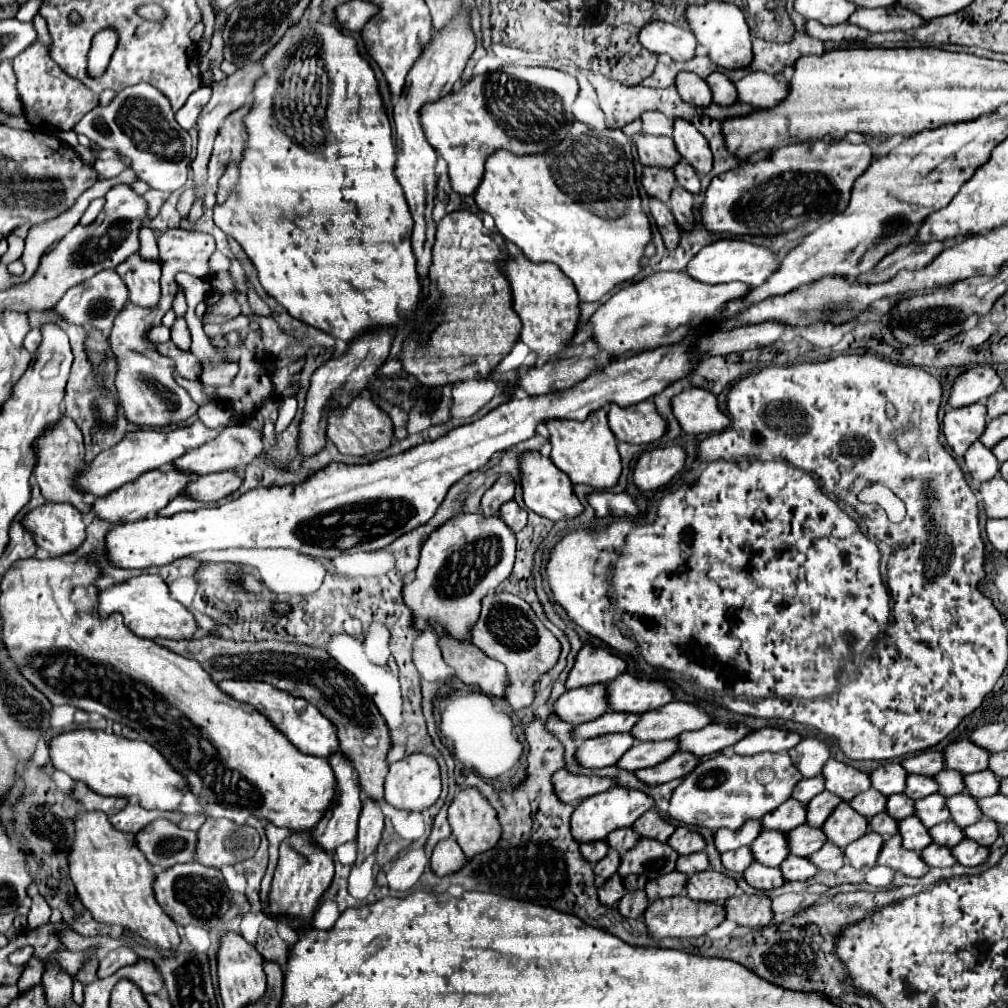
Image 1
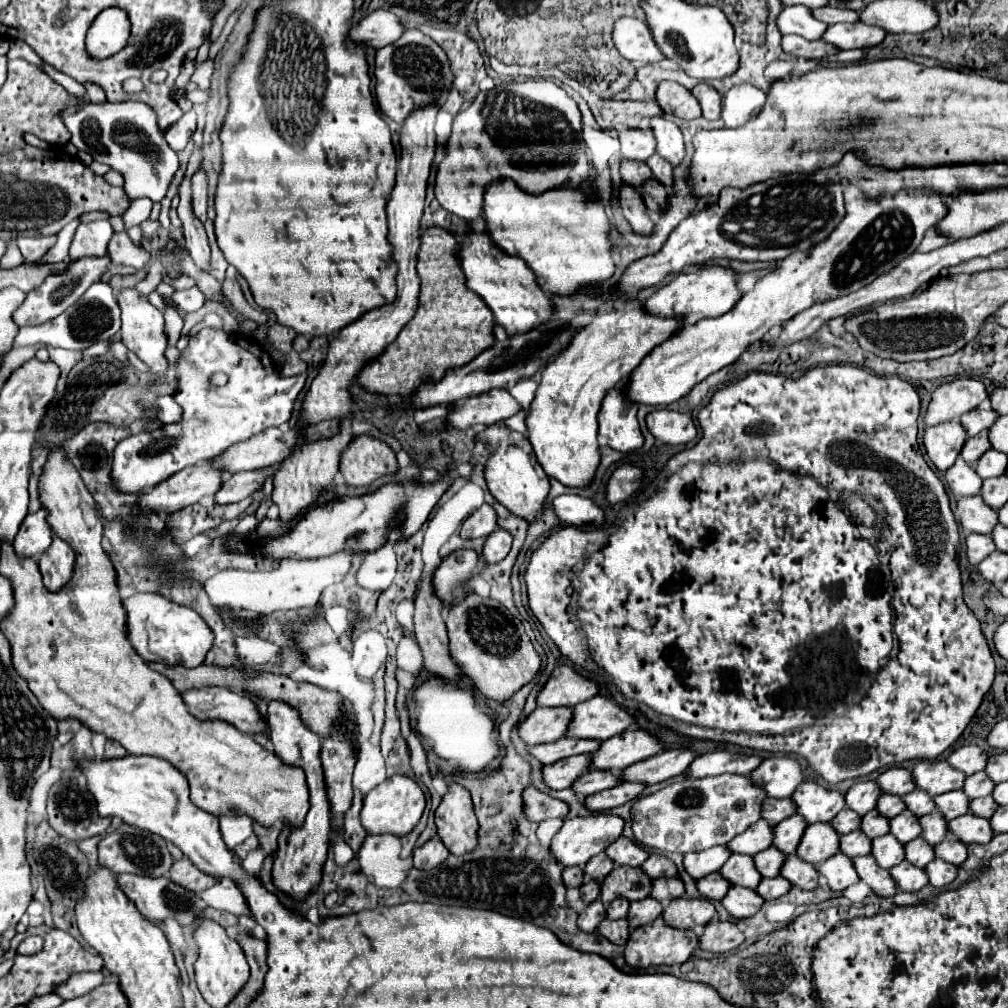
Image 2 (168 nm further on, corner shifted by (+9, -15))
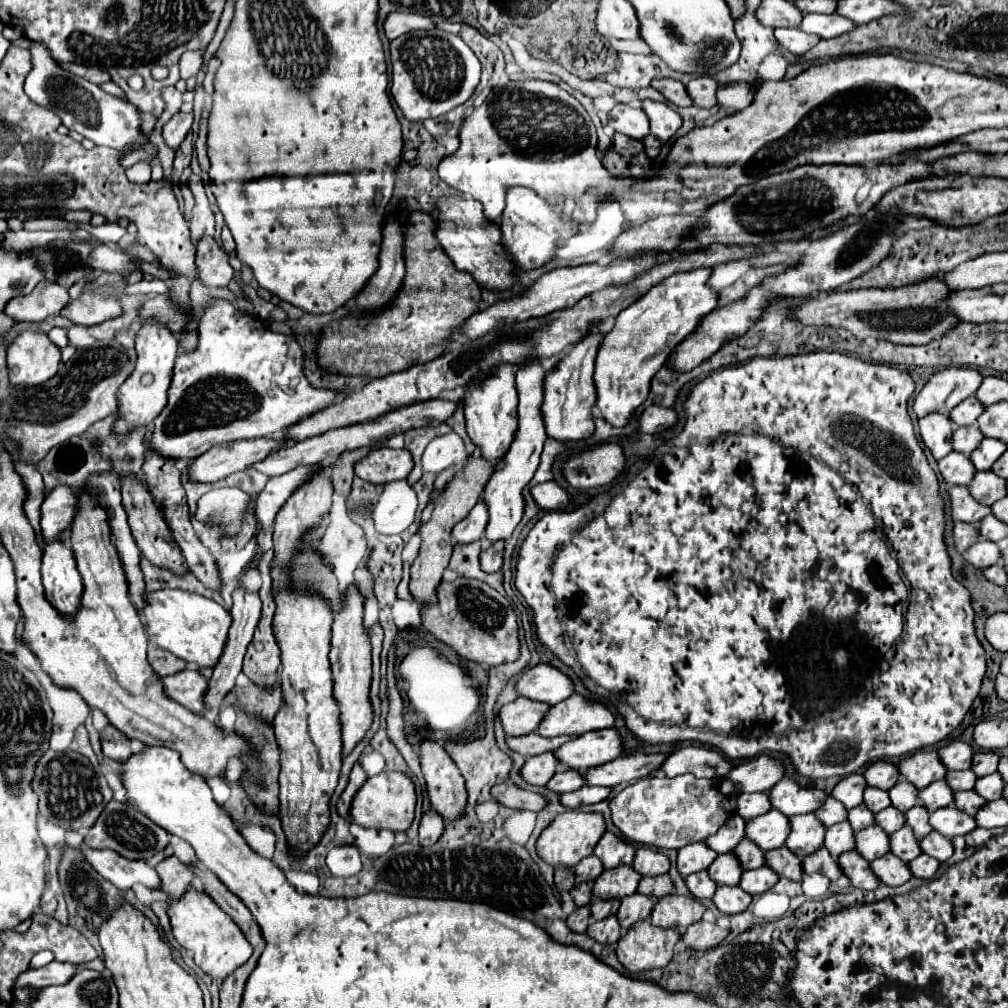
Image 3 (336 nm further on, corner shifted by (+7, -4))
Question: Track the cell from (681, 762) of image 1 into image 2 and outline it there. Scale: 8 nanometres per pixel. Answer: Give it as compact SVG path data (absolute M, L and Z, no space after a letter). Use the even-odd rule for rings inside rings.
M623 782L623 784L617 784L617 786L609 788L609 790L587 796L583 800L583 804L591 812L605 812L605 810L611 810L615 806L621 806L625 802L635 800L643 790L645 790L643 784L625 784Z

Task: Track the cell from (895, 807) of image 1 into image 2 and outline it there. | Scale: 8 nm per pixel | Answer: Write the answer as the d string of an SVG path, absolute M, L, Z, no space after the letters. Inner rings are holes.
M873 810L873 812L867 812L865 816L861 816L861 828L859 830L873 840L873 838L885 836L889 832L889 820L885 816L881 816L877 810Z

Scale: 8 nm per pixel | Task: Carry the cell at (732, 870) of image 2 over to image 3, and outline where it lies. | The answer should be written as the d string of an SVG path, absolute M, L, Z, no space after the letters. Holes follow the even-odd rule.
M723 853L723 855L717 855L717 859L711 863L709 875L719 885L723 885L723 883L725 885L739 885L741 875L743 875L743 867L739 865L739 859L735 853Z

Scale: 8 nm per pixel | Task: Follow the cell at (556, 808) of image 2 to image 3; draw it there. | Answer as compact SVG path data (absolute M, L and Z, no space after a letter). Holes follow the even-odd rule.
M501 783L501 785L495 785L491 789L493 797L505 805L505 807L511 807L511 809L529 809L529 811L535 811L539 813L545 805L547 805L547 799L541 797L539 793L533 793L533 791L527 791L527 789L521 789L513 783Z

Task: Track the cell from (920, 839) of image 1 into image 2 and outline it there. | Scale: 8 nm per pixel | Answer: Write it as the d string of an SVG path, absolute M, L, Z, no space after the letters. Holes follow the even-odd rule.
M885 834L875 838L871 848L871 856L875 858L877 866L889 870L893 868L893 864L899 864L905 858L905 848L899 844L899 840L893 838L893 834Z

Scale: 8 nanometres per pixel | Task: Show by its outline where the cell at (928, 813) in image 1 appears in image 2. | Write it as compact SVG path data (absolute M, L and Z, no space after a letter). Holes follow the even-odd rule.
M903 810L899 816L891 818L889 820L889 828L891 828L891 834L901 842L901 844L907 844L909 840L915 840L921 836L921 826L919 826L919 818L909 812L909 810Z

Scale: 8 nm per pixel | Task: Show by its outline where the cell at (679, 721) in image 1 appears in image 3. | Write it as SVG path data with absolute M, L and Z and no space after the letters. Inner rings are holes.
M615 727L583 733L577 739L561 745L555 755L557 759L577 771L587 771L603 765L623 753L623 739Z

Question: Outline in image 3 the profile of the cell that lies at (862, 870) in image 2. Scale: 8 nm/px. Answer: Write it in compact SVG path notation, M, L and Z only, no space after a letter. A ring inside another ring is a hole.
M855 849L839 855L839 865L841 865L843 873L851 879L853 887L859 887L859 889L877 889L879 887L879 879L871 871L869 861L865 861L861 857L861 853L857 853Z

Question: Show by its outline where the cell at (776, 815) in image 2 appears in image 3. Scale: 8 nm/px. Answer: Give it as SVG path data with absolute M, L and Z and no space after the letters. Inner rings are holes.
M741 793L737 813L745 819L759 817L771 809L771 799L767 793Z

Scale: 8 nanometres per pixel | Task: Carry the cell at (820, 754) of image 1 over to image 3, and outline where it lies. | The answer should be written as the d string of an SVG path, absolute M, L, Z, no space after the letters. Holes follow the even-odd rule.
M759 755L753 757L751 761L733 767L729 777L731 781L735 781L739 793L755 793L755 791L769 793L785 777L785 767L779 759Z

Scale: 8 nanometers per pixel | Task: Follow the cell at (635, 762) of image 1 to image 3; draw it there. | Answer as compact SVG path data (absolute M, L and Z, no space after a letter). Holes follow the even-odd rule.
M559 769L555 773L555 777L547 783L547 789L551 791L557 791L557 793L567 793L567 791L577 791L585 785L585 777L581 771L577 769Z

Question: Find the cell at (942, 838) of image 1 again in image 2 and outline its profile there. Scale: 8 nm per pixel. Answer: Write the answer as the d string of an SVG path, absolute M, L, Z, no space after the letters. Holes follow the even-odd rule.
M917 838L917 840L911 840L909 844L905 844L905 860L911 862L913 866L925 868L933 858L935 858L933 846L929 846L923 838Z

